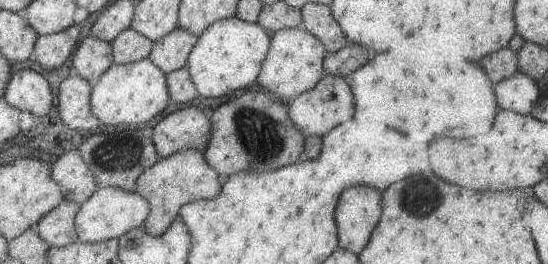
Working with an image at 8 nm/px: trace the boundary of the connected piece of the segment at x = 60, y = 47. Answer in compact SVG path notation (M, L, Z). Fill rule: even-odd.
M73 25L70 29L50 35L43 35L37 41L34 60L41 67L59 69L73 55L81 39L81 25Z

